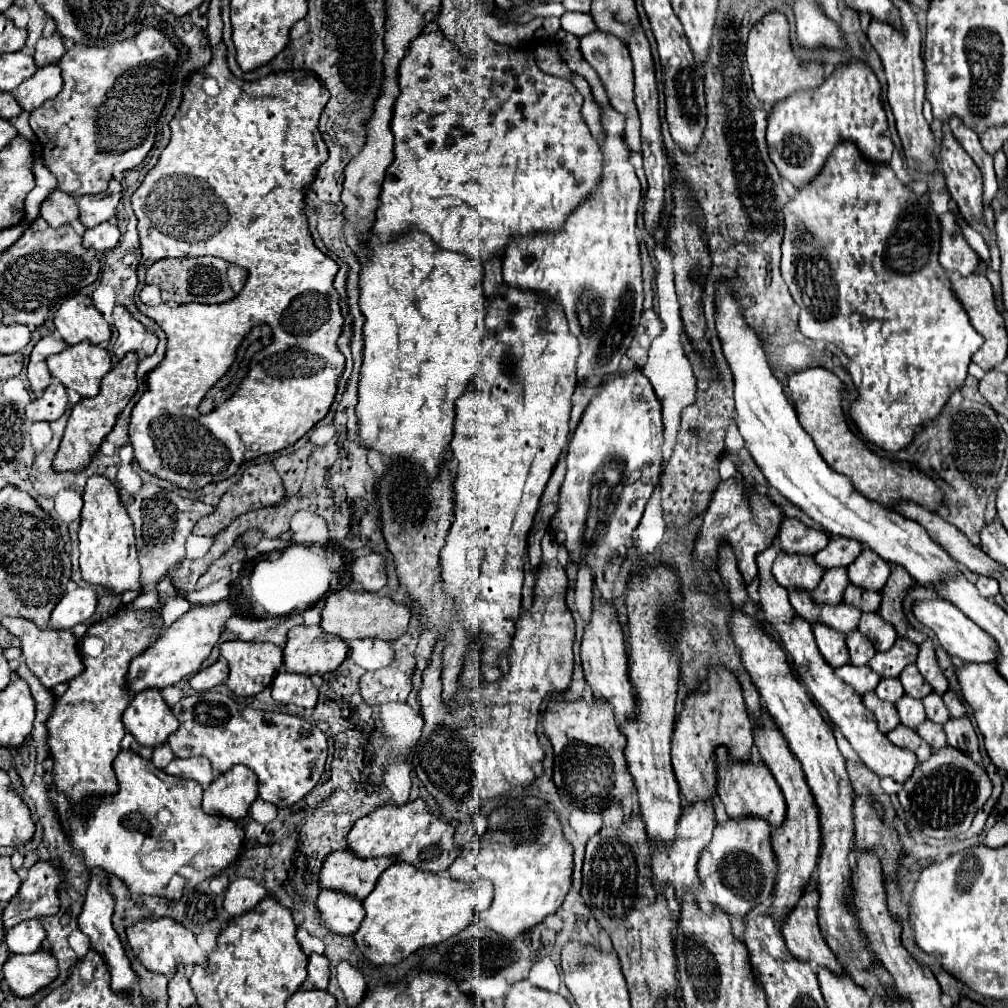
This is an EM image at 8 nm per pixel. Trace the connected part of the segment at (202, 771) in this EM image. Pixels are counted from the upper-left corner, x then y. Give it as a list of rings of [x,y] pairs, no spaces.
[[[188,757],[188,759],[172,759],[170,765],[164,769],[168,775],[174,777],[184,777],[184,779],[194,779],[198,781],[204,789],[214,781],[214,771],[208,759],[204,757]]]

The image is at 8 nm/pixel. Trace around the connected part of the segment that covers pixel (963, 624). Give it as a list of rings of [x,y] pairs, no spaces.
[[[920,601],[914,605],[914,615],[930,627],[942,647],[948,651],[948,655],[964,659],[966,663],[994,663],[998,655],[998,647],[992,637],[988,637],[986,631],[982,631],[972,619],[968,619],[956,605],[948,601]]]

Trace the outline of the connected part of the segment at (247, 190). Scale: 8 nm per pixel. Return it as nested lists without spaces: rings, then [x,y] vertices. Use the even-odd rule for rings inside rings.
[[[218,7],[214,9],[214,13],[210,11],[208,15],[208,37],[210,37],[210,45],[212,45],[212,61],[210,65],[206,65],[204,69],[200,69],[198,73],[194,73],[188,81],[188,87],[184,87],[184,99],[170,123],[172,129],[172,137],[170,143],[166,145],[166,149],[162,151],[158,163],[148,171],[146,179],[142,181],[142,185],[134,191],[132,195],[132,209],[138,217],[138,233],[140,233],[140,251],[142,251],[142,259],[140,259],[140,267],[138,267],[138,291],[146,285],[144,277],[148,267],[152,267],[152,263],[164,259],[164,257],[200,257],[200,255],[212,255],[212,257],[220,257],[228,263],[240,265],[244,269],[248,269],[248,281],[244,285],[244,289],[236,295],[236,299],[226,301],[221,304],[200,304],[188,303],[178,305],[178,307],[168,307],[168,305],[156,305],[156,307],[148,307],[144,303],[140,303],[140,299],[136,299],[138,309],[148,315],[150,319],[154,319],[168,335],[168,351],[164,361],[156,367],[156,371],[150,373],[148,377],[148,389],[144,391],[144,395],[140,397],[140,401],[136,403],[136,407],[132,409],[132,421],[130,421],[130,443],[134,447],[134,457],[138,461],[138,465],[144,471],[150,471],[152,475],[166,479],[182,489],[202,489],[208,483],[214,481],[222,481],[232,477],[238,467],[246,461],[252,461],[260,455],[268,455],[268,453],[276,453],[282,451],[290,445],[294,445],[306,431],[310,431],[320,419],[326,417],[326,413],[330,411],[330,405],[334,401],[336,395],[336,381],[340,377],[340,373],[344,371],[344,355],[338,351],[336,341],[342,333],[342,325],[344,325],[344,317],[340,313],[340,305],[338,305],[338,293],[332,287],[334,275],[338,271],[338,265],[324,255],[316,245],[314,239],[310,237],[308,231],[308,219],[304,215],[304,187],[314,179],[316,175],[316,167],[326,159],[326,143],[318,131],[318,119],[320,113],[324,109],[324,105],[328,103],[328,89],[310,73],[306,71],[294,71],[294,73],[276,73],[276,75],[268,75],[260,81],[242,81],[238,77],[234,77],[228,69],[226,63],[226,45],[222,43],[222,19],[218,15]],[[256,325],[270,325],[272,327],[272,343],[258,353],[252,363],[250,363],[250,371],[244,377],[244,381],[240,383],[240,387],[236,389],[236,393],[224,403],[220,405],[216,411],[212,411],[210,415],[200,415],[198,413],[198,405],[204,399],[204,395],[208,393],[208,389],[224,377],[224,373],[230,369],[230,365],[236,359],[236,349],[240,347],[240,343],[246,339],[246,335],[252,331],[252,327]]]

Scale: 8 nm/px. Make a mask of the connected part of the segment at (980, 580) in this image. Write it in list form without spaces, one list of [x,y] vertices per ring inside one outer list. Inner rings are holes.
[[[976,577],[974,585],[976,585],[978,593],[986,599],[992,599],[998,593],[998,581],[994,577]]]

